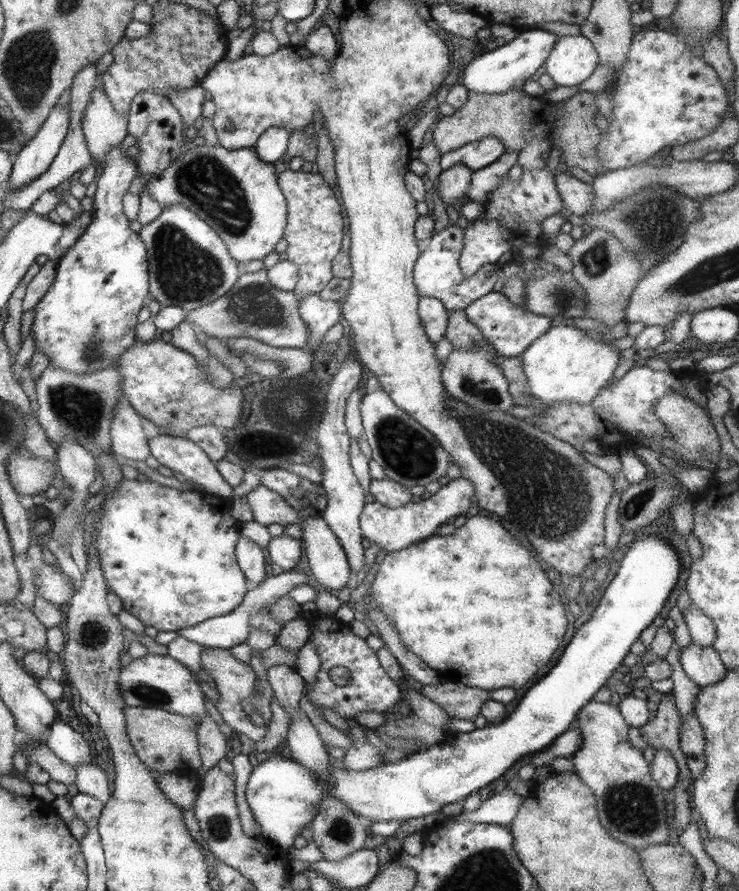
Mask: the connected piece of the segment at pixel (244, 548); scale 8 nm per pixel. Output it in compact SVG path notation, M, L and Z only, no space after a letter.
M239 535L234 549L234 556L240 572L249 582L247 588L253 588L266 579L263 554L261 548L255 542L251 542L245 536Z

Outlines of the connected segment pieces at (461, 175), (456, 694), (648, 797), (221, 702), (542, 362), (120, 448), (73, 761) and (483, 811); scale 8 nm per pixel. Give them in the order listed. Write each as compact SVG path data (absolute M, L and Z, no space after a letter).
M455 164L448 170L441 171L435 180L435 192L445 206L457 200L465 202L463 195L471 182L471 170L465 164Z
M445 679L433 686L423 685L420 692L438 704L450 718L463 718L473 722L481 705L489 700L489 691Z
M589 701L577 713L577 726L581 730L581 745L571 756L573 773L593 792L596 812L601 827L613 839L623 843L635 852L647 846L667 843L669 839L665 808L665 790L651 779L649 763L643 759L641 751L627 741L628 726L616 706L609 703Z
M203 648L201 650L201 656L199 656L201 662L199 662L201 668L209 674L216 685L216 690L219 694L219 700L215 703L215 708L225 724L231 728L232 731L237 734L245 734L246 738L251 739L255 743L261 740L265 736L266 726L255 726L249 720L249 717L241 710L240 702L243 700L251 703L251 697L255 695L255 689L257 689L257 676L253 672L253 668L245 662L237 662L231 652L227 649L213 649Z
M567 324L549 327L519 357L531 396L542 402L589 404L611 379L620 356L616 348L593 340L585 331Z
M121 395L119 403L115 403L114 412L109 431L110 452L133 462L144 461L150 455L150 450L141 426L141 417L127 402L126 397Z
M55 719L49 724L48 729L49 737L45 744L59 760L63 760L73 768L77 764L90 764L89 746L79 732L61 720Z
M503 789L502 791L492 795L477 809L471 812L461 811L458 815L448 816L448 819L441 818L440 824L445 820L455 820L457 822L473 822L473 824L497 824L499 826L509 826L517 808L521 806L523 797L513 793L510 789Z

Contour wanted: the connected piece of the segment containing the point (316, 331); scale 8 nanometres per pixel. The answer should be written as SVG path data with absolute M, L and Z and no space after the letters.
M319 293L308 294L298 302L298 313L309 331L305 348L317 350L325 332L339 320L340 303L323 300Z

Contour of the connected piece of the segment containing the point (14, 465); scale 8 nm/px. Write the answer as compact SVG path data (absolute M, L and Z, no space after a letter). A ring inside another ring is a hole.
M9 455L8 478L20 496L33 496L45 491L55 482L57 459L47 462L43 458Z

